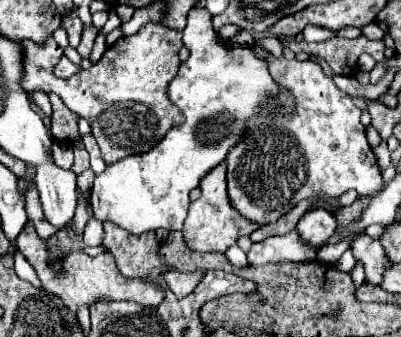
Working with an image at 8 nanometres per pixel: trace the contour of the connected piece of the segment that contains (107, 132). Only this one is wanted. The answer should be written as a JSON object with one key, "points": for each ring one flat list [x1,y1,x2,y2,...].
{"points":[[147,24,137,34,123,36,113,46,109,46,107,52,103,54,103,58,91,70,85,70,85,74,75,74,69,80,59,80,57,76,53,76,53,66,59,62,59,58,63,54,61,48,57,46,57,42,53,40,53,36,49,36,43,44,23,40,21,46,23,46,21,88,27,92,41,90,41,92,55,92,57,96,61,96,61,100,67,104,69,110,73,110,77,116,85,118,91,124,91,128,93,128,91,132,101,148,105,164,111,164,111,162,121,160,131,154,143,154,147,150,151,150,167,134,169,128,183,122,183,114,179,112,179,108,175,108,169,102,169,98,165,94,167,84,175,78,175,74,181,66,179,50,183,48,183,32,179,32,175,28,167,28,165,24]]}

